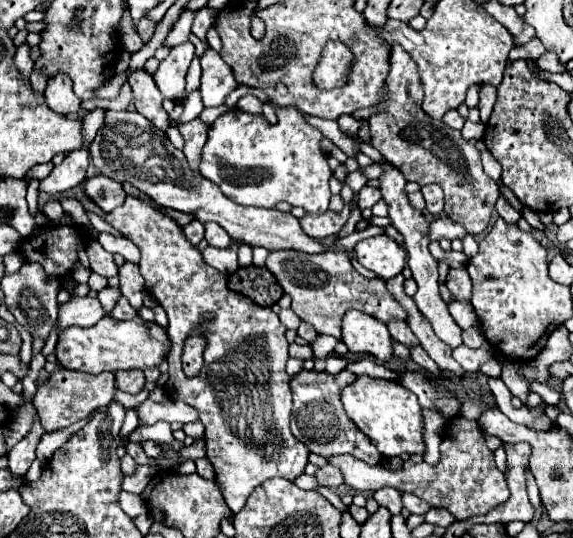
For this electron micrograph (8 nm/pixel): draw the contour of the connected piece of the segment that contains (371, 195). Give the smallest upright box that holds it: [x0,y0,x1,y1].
[359,185,381,209]

